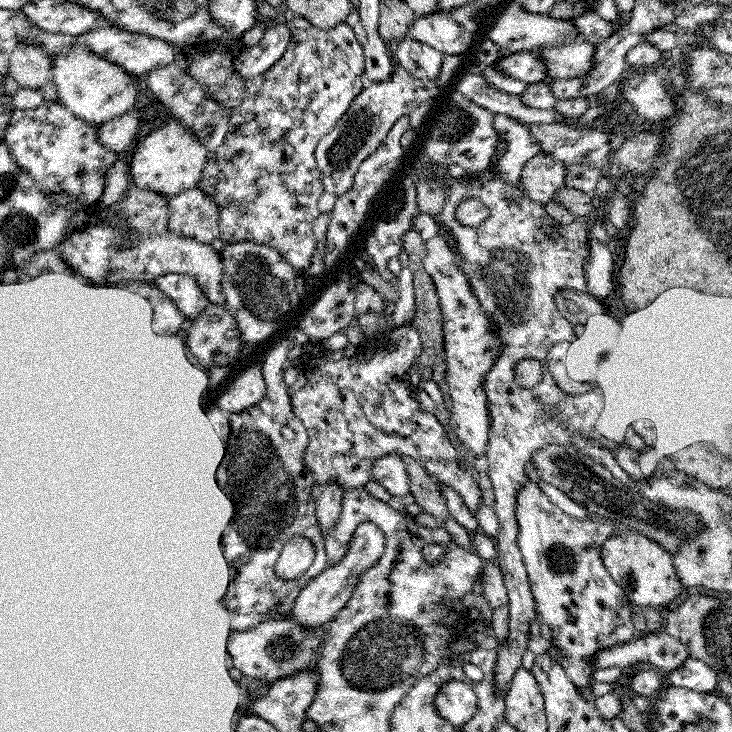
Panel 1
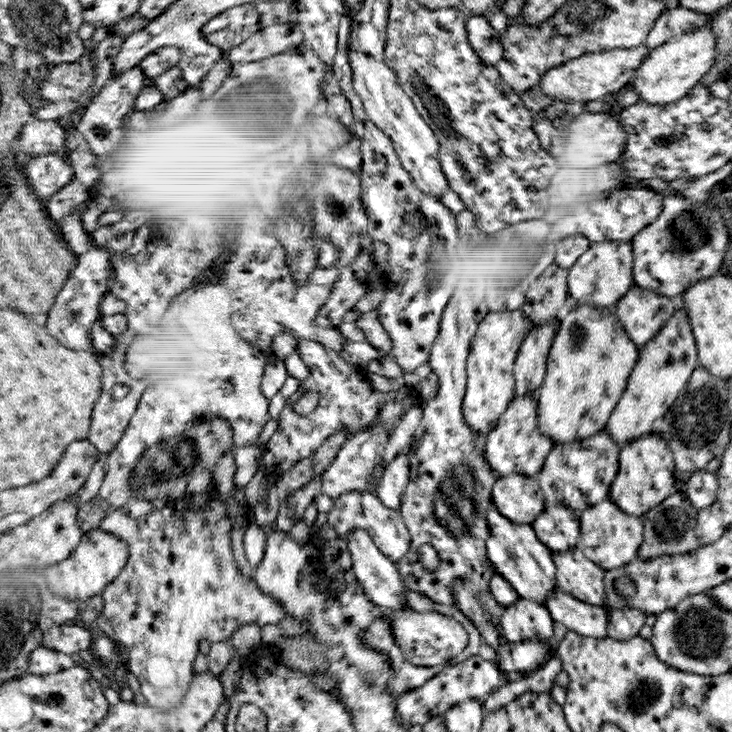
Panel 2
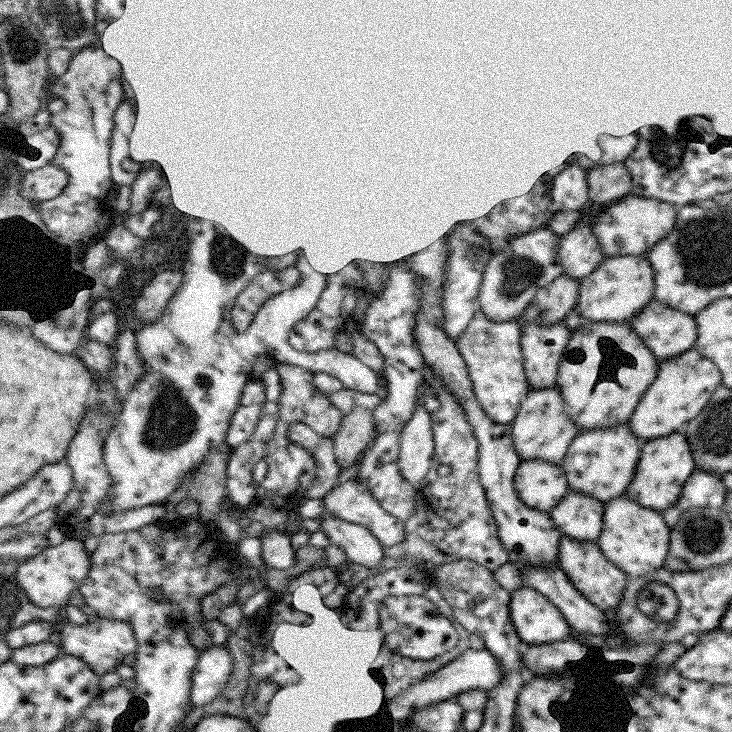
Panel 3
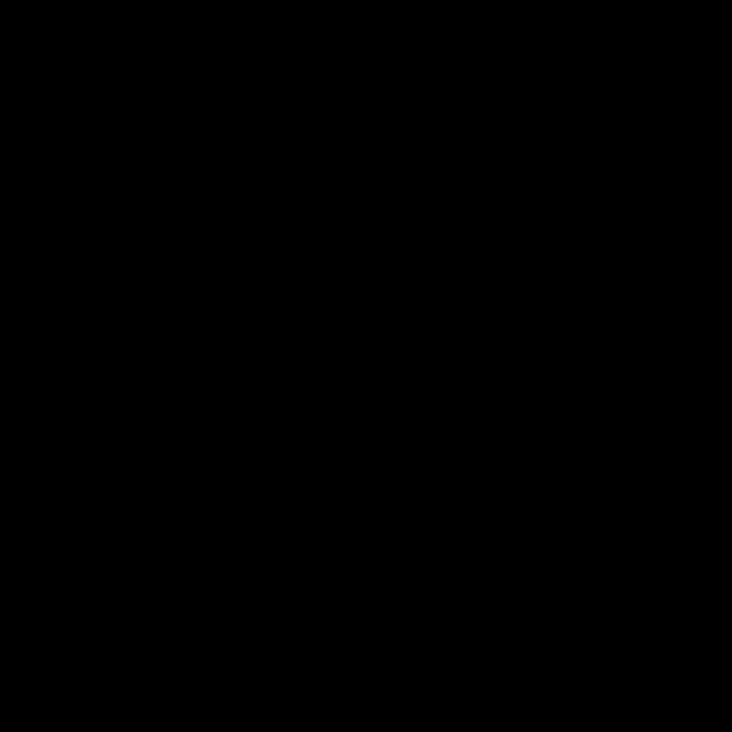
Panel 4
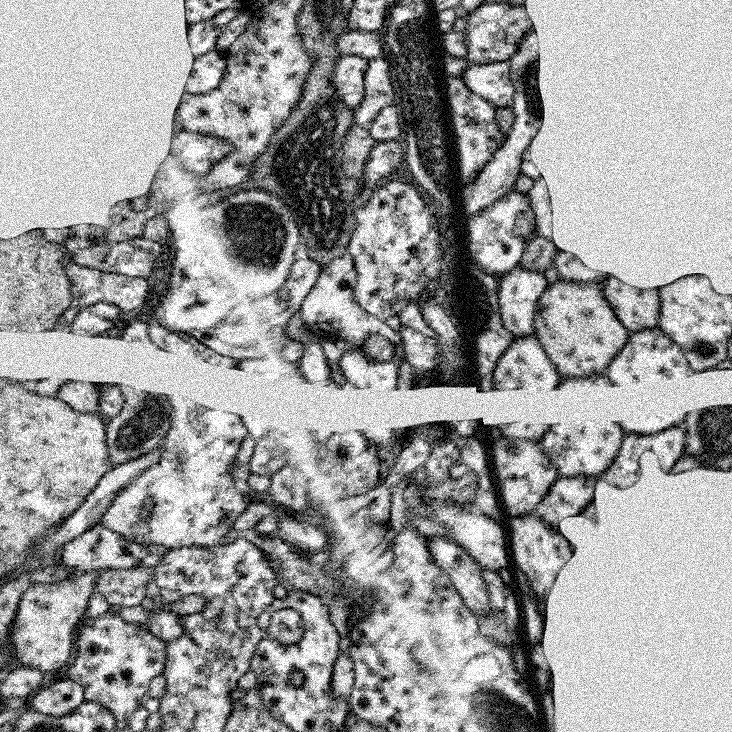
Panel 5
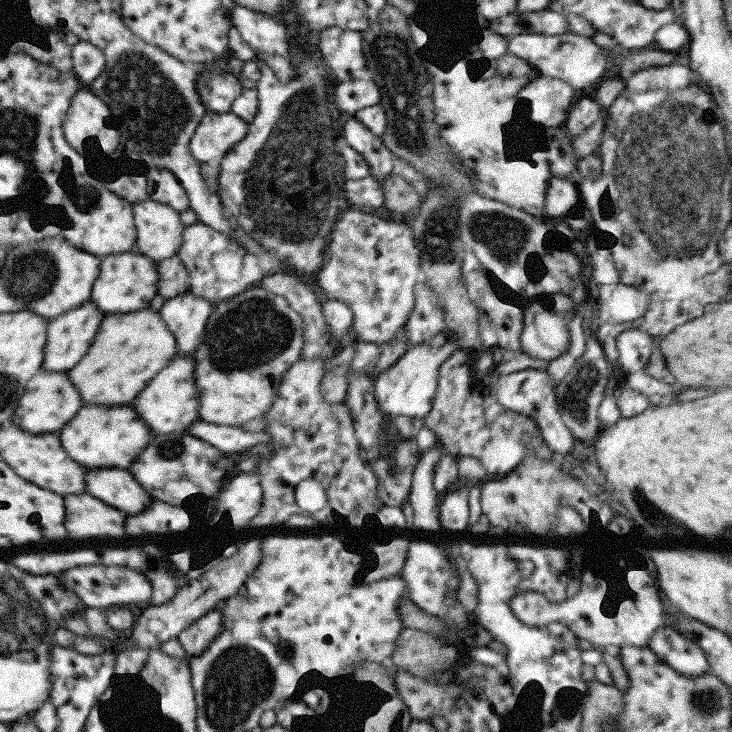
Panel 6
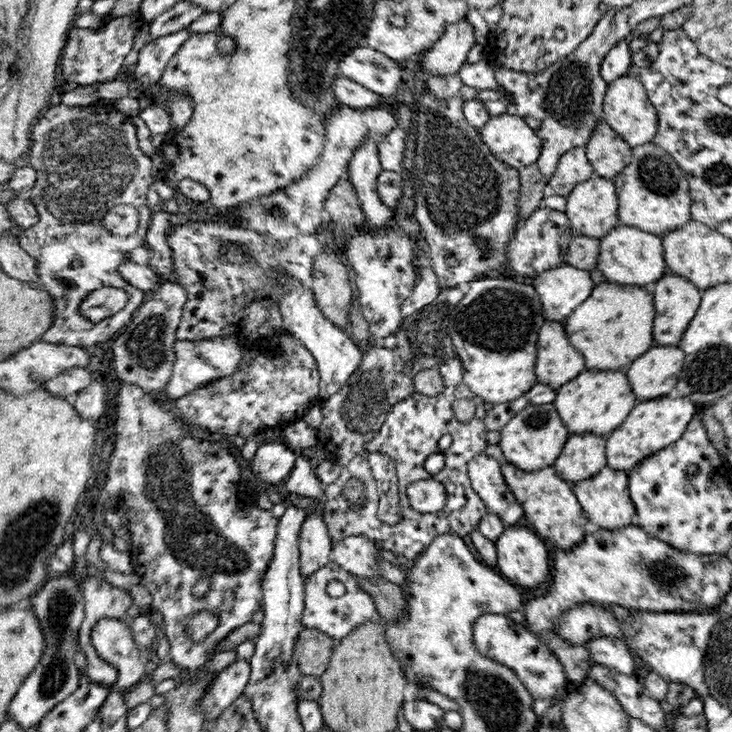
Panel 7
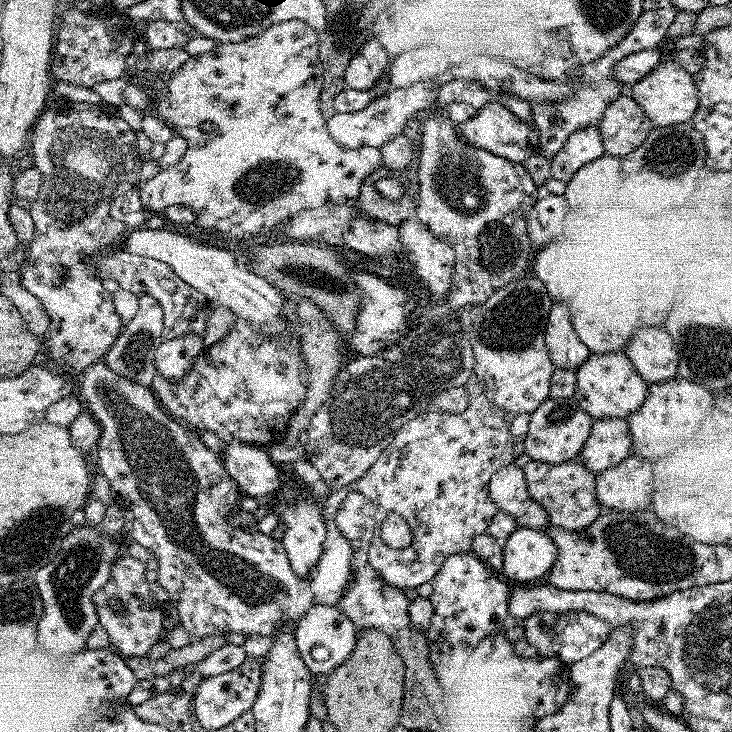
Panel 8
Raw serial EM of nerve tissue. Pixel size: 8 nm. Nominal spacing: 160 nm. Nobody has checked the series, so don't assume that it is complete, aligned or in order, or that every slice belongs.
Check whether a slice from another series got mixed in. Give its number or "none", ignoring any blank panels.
none

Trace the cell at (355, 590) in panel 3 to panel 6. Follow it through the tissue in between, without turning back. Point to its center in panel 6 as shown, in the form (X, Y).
(302, 619)

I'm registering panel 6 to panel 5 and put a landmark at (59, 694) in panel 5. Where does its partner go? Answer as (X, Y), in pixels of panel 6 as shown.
(690, 641)

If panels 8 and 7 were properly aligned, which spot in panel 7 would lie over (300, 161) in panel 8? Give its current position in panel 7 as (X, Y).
(299, 141)

